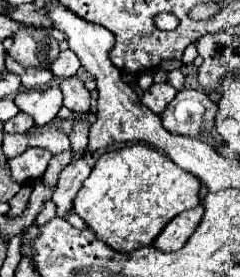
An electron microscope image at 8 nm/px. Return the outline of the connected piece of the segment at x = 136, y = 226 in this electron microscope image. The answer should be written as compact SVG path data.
M132 144L114 152L106 152L98 158L98 162L92 168L92 174L84 180L84 186L74 200L74 212L90 226L98 240L106 242L110 248L118 252L132 252L140 246L150 246L154 238L160 234L160 230L174 216L178 216L184 210L196 208L200 204L200 188L202 182L196 176L178 168L168 156L144 144Z

